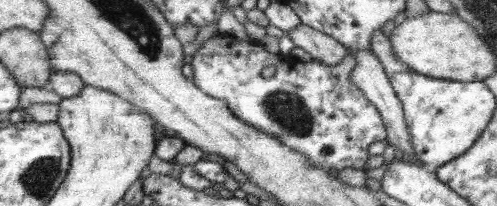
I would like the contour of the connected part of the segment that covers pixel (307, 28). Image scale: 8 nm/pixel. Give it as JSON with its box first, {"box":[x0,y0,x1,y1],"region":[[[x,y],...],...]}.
{"box":[286,22,349,65],"region":[[[301,22],[295,29],[286,31],[297,47],[311,55],[312,59],[325,62],[327,65],[340,64],[345,60],[349,50],[341,42],[313,26]]]}

